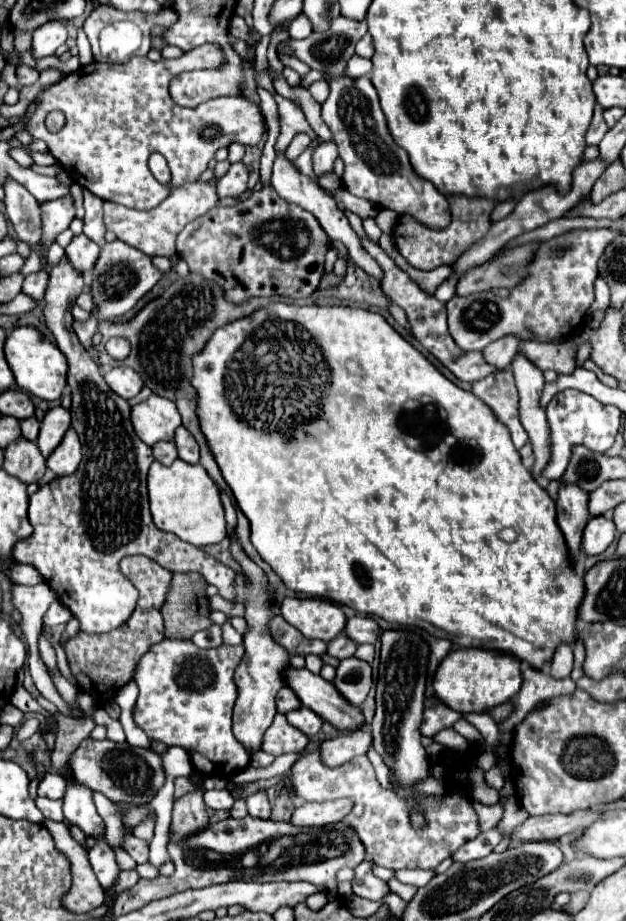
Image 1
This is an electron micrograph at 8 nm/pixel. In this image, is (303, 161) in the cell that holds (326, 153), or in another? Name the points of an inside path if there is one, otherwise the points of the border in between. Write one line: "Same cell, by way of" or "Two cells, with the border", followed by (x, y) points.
Two cells, with the border (317, 178), (317, 175), (314, 173), (312, 167), (312, 151), (316, 147), (318, 147), (319, 144)

